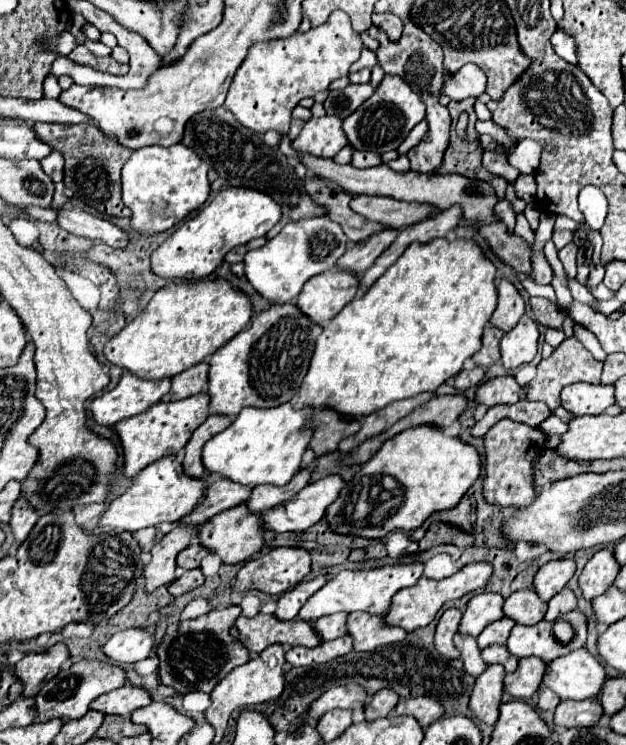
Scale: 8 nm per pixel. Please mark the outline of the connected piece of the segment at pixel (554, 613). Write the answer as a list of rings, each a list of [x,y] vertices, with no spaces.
[[[565,587],[563,591],[559,591],[559,593],[549,601],[549,609],[547,609],[545,619],[547,619],[547,621],[555,621],[559,615],[563,615],[563,613],[567,613],[567,611],[573,611],[575,607],[577,607],[577,597],[575,597],[575,593],[573,593],[569,587]]]

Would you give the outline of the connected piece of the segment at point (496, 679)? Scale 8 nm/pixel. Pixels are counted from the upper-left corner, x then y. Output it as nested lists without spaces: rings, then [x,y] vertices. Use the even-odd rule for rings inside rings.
[[[489,665],[483,675],[477,677],[475,689],[471,693],[469,709],[473,715],[487,723],[495,725],[495,717],[499,719],[499,705],[501,705],[501,693],[503,693],[503,677],[505,667],[503,665]]]

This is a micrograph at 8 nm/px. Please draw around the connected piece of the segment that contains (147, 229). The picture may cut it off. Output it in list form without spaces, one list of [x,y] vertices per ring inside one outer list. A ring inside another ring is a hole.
[[[183,143],[171,147],[143,147],[131,153],[121,171],[123,205],[131,209],[131,229],[141,235],[155,235],[171,229],[189,213],[197,211],[209,197],[207,163]]]

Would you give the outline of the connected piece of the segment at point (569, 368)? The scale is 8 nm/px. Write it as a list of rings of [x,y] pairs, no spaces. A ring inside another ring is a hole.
[[[572,336],[565,339],[559,349],[553,351],[553,355],[549,359],[543,359],[537,365],[537,375],[533,377],[533,381],[527,385],[527,399],[529,401],[543,401],[547,403],[547,407],[553,411],[559,407],[559,391],[569,385],[569,383],[577,383],[577,381],[585,381],[585,383],[599,383],[601,379],[601,361],[597,361],[581,343],[579,339]]]

